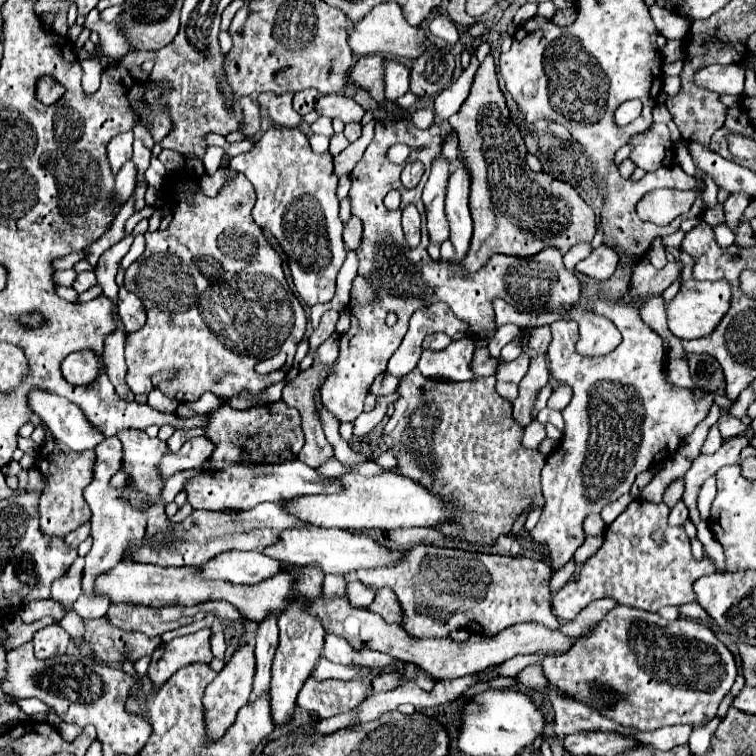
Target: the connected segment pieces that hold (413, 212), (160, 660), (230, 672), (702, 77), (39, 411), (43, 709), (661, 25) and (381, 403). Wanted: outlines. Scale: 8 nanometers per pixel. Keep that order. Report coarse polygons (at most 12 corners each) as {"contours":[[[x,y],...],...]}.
{"contours":[[[414,205],[403,209],[401,223],[412,247],[421,240],[420,213]],[[212,629],[154,651],[148,679],[158,691],[178,669],[210,663]],[[242,645],[206,687],[206,741],[214,743],[248,703],[254,649]],[[708,65],[696,85],[720,95],[744,93],[744,67]],[[30,391],[28,405],[74,451],[94,449],[102,431],[64,397]],[[12,695],[8,699],[29,716],[42,713],[46,717],[48,705],[36,698],[21,699]],[[652,7],[666,39],[684,39],[688,21],[676,11]],[[398,391],[378,397],[370,413],[354,421],[354,435],[370,433],[386,415],[388,405],[398,399]]]}

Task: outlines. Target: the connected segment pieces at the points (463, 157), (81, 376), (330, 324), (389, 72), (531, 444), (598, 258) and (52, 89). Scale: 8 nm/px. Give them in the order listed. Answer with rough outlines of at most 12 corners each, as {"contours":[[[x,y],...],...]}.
{"contours":[[[492,53],[448,123],[470,171],[466,271],[564,255],[596,215],[526,165]],[[76,351],[62,361],[62,375],[72,385],[94,381],[98,357]],[[326,311],[310,335],[310,353],[334,335],[338,311]],[[386,61],[386,99],[408,91],[410,69]],[[540,423],[524,429],[522,445],[536,449],[546,439],[546,429]],[[600,245],[574,271],[596,281],[614,275],[618,253]],[[52,77],[38,81],[36,97],[52,105],[64,93]]]}

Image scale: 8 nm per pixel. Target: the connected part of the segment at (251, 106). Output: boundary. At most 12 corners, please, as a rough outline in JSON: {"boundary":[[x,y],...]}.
{"boundary":[[242,97],[242,133],[252,137],[262,125],[260,105],[252,97]]}

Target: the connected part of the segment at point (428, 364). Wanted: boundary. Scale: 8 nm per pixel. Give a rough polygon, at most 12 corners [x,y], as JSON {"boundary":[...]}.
{"boundary":[[452,343],[446,351],[422,351],[424,377],[470,381],[474,343]]}

